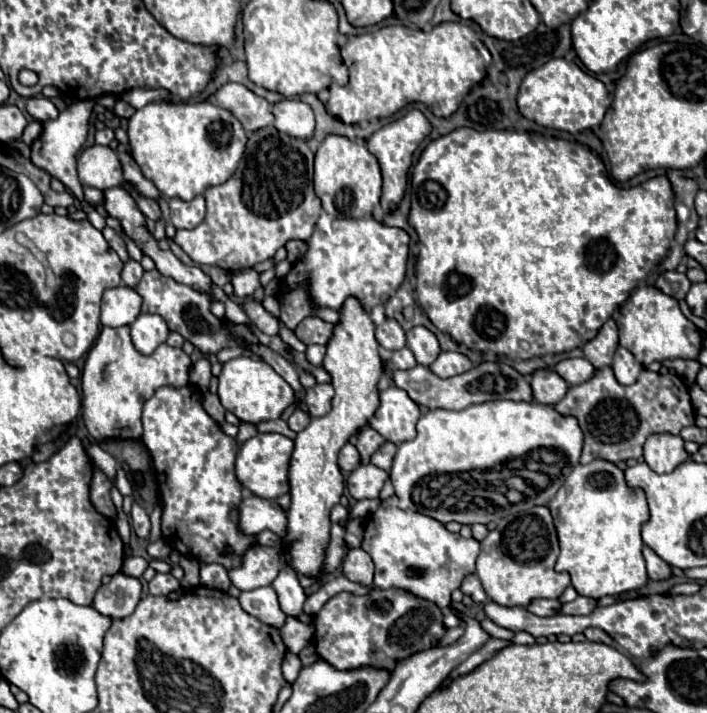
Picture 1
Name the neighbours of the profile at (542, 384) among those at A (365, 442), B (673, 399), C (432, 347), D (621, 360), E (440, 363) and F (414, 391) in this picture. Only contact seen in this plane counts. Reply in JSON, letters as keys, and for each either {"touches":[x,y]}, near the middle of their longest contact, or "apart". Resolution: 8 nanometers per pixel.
{"A":"apart","B":{"touches":[562,397]},"C":"apart","D":"apart","E":"apart","F":{"touches":[531,389]}}

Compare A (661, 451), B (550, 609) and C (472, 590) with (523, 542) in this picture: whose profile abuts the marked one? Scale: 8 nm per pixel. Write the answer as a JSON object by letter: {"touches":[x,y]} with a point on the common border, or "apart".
{"A":"apart","B":{"touches":[542,598]},"C":{"touches":[482,586]}}

